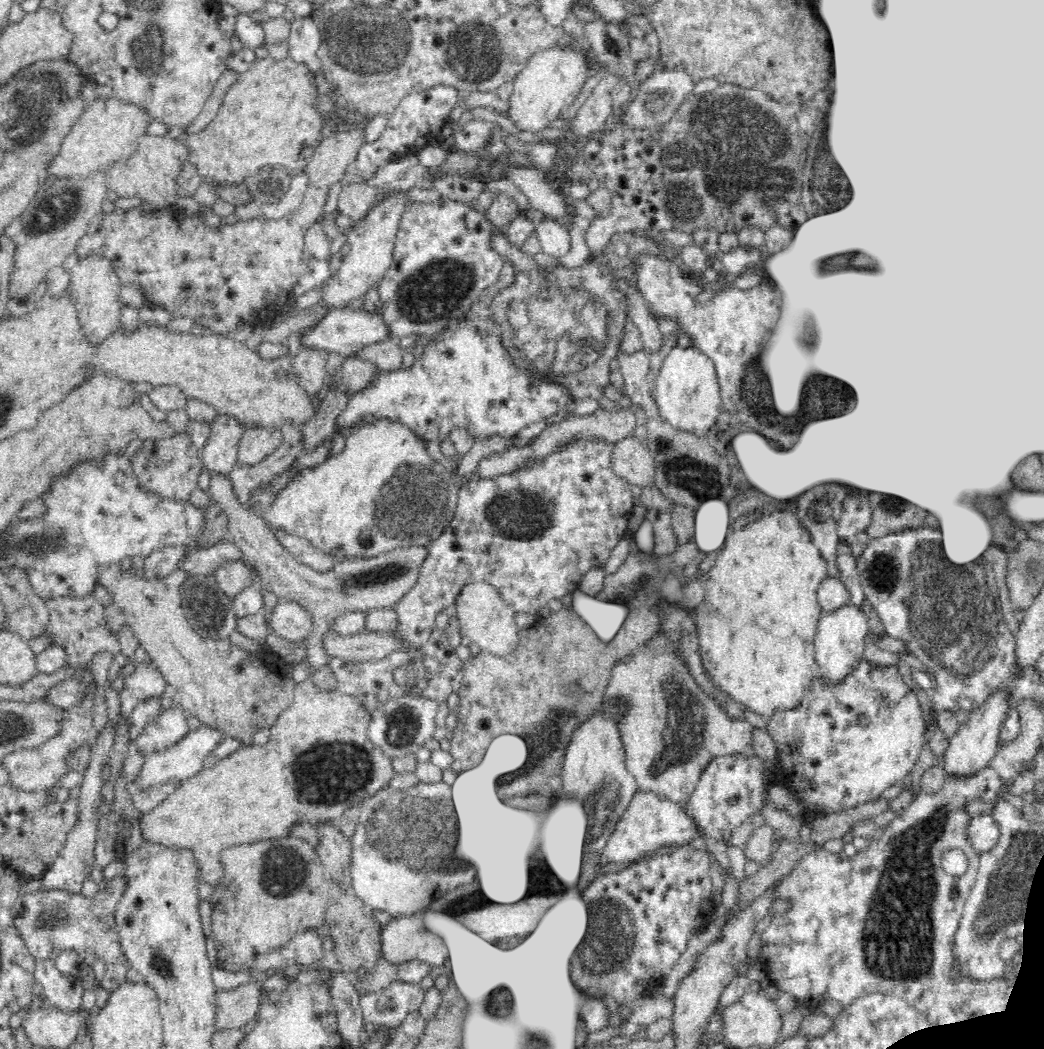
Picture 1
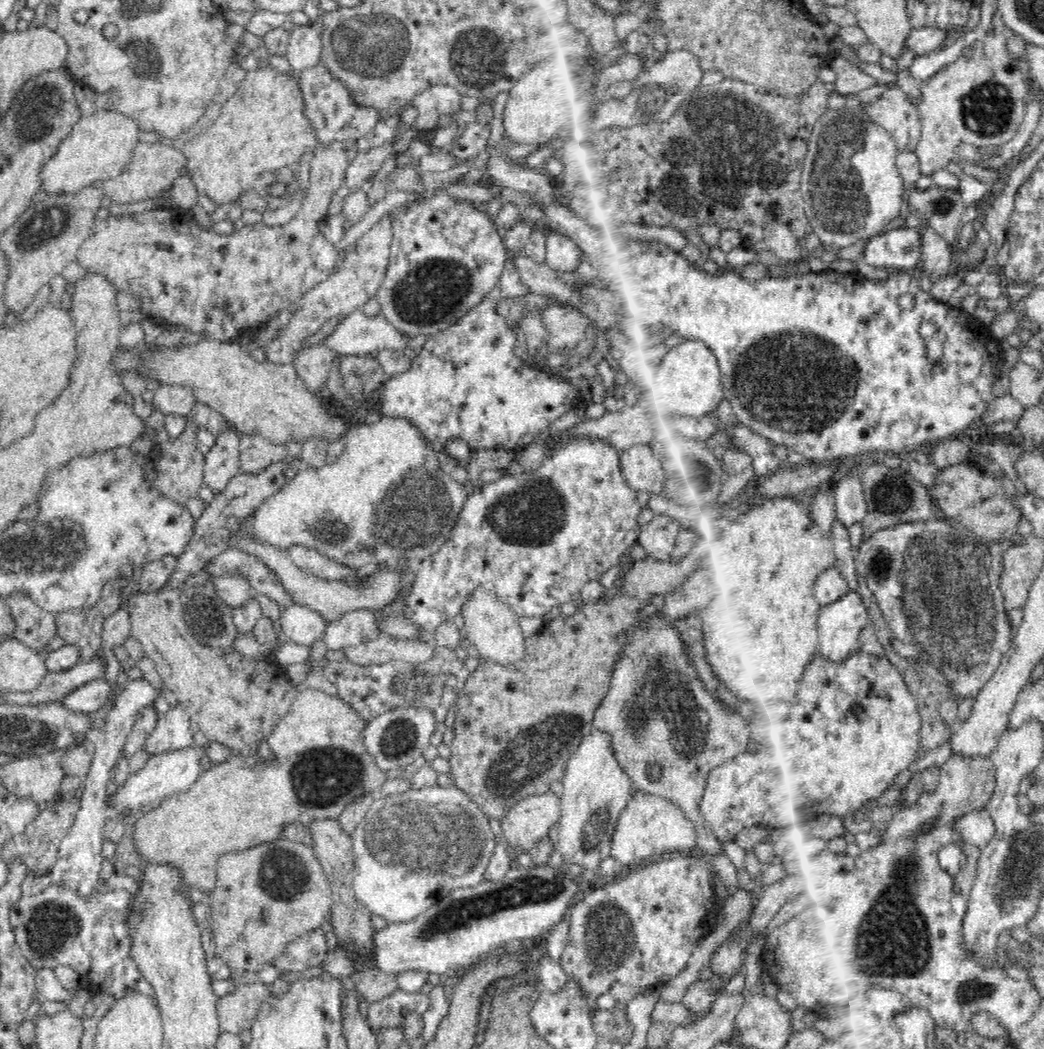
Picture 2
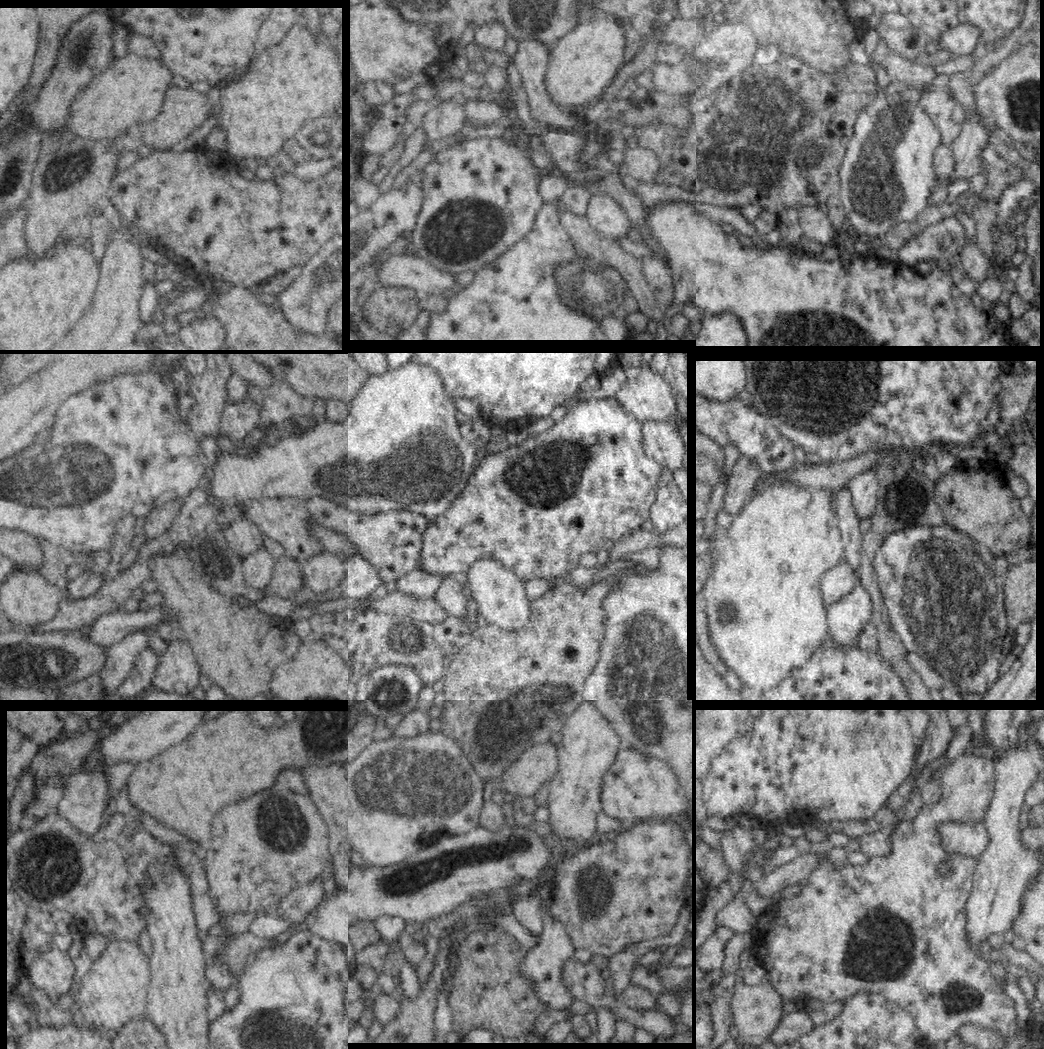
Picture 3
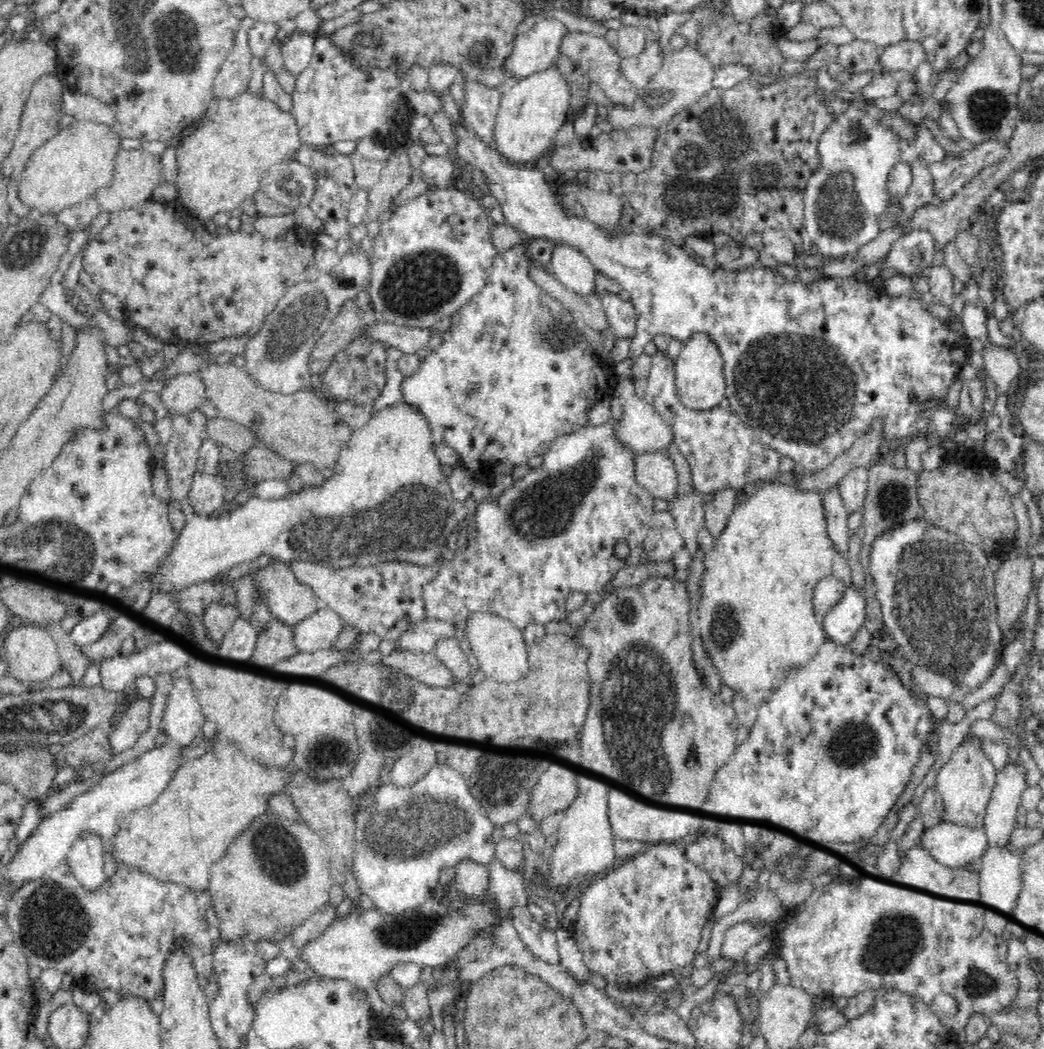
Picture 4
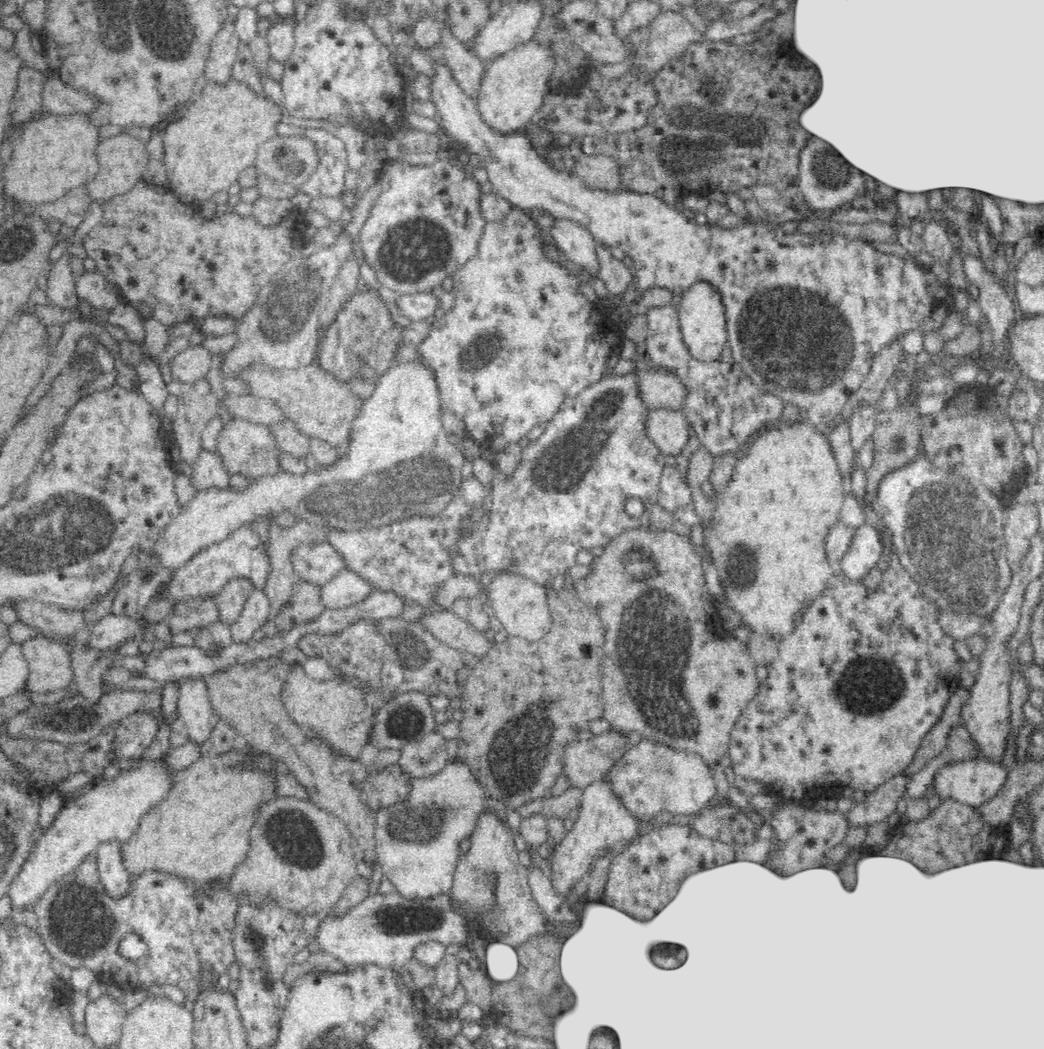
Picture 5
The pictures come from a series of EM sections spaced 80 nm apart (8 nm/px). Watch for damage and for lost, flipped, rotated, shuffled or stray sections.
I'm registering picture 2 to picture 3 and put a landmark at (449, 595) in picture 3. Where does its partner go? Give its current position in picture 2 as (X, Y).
(448, 639)

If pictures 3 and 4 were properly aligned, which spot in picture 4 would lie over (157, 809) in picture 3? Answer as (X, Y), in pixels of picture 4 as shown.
(158, 853)

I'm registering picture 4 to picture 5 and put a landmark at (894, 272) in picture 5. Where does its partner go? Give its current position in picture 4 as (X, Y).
(897, 324)

